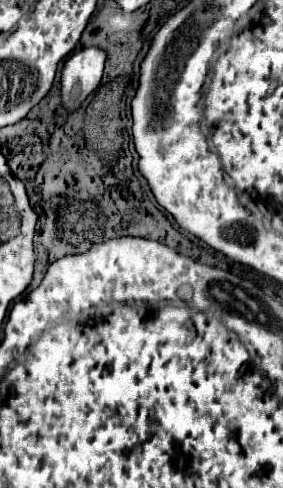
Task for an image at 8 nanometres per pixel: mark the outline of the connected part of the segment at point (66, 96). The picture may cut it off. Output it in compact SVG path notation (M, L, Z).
M83 48L65 62L61 72L61 102L69 114L99 88L105 58L105 52L99 48Z

